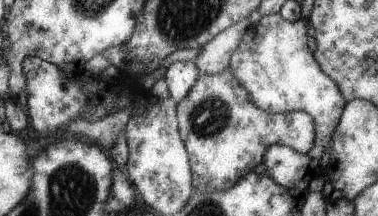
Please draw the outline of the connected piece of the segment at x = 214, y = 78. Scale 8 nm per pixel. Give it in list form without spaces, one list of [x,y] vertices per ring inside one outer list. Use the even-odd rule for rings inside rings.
[[[230,66],[218,74],[200,74],[186,98],[177,104],[177,121],[181,137],[192,159],[193,182],[200,193],[227,191],[249,170],[254,171],[263,162],[266,149],[272,145],[286,145],[300,154],[307,153],[315,141],[315,122],[304,111],[271,113],[262,110],[233,75]]]

